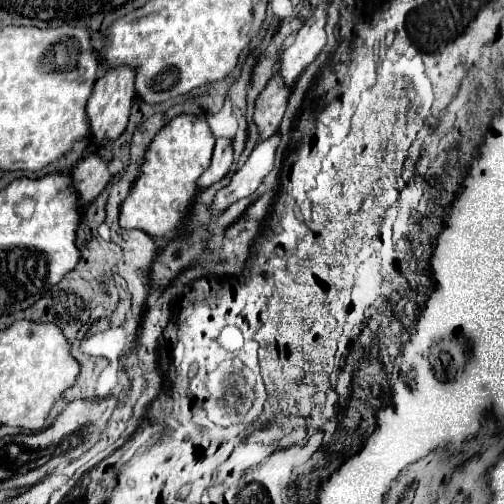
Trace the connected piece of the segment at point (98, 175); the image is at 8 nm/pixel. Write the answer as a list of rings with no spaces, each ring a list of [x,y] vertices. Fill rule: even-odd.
[[[87,153],[73,169],[71,183],[79,193],[79,205],[87,207],[109,183],[111,173],[107,169],[107,161],[95,153]]]

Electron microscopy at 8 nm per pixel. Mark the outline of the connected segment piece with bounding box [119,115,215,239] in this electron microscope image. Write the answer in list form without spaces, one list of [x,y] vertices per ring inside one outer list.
[[[179,115],[171,119],[151,141],[141,173],[131,185],[131,193],[125,197],[119,211],[119,225],[123,229],[141,229],[151,237],[173,239],[179,233],[183,215],[197,195],[195,181],[203,173],[213,155],[215,139],[211,135],[205,117]]]

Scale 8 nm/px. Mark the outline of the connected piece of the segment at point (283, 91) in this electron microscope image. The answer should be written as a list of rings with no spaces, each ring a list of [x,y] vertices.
[[[277,73],[271,77],[267,87],[261,91],[255,113],[253,113],[253,121],[259,129],[259,139],[269,139],[271,135],[279,131],[279,123],[287,109],[289,93],[291,89],[281,85],[281,79],[277,77]]]

